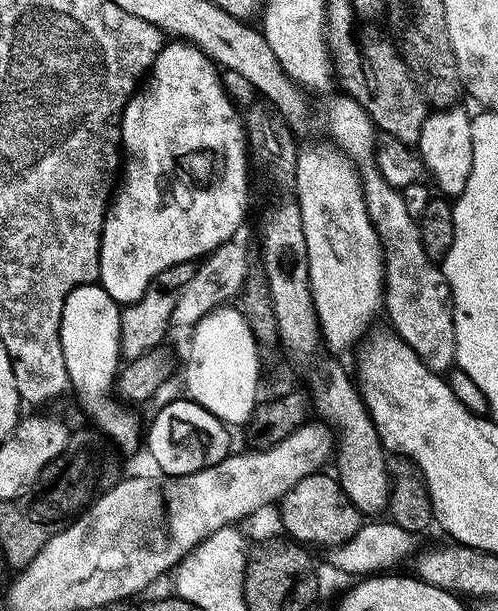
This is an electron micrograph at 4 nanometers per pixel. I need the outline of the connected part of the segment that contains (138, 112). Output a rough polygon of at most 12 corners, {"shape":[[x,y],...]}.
{"shape":[[164,43],[119,117],[98,285],[120,306],[243,224],[216,64]]}

